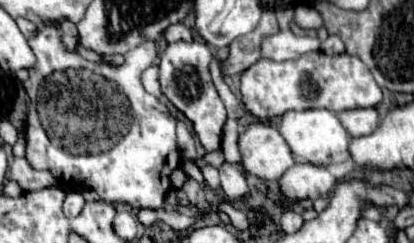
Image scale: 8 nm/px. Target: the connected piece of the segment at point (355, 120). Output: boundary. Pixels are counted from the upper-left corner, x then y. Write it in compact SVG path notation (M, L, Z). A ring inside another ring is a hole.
M357 108L357 110L345 110L339 112L337 118L343 122L343 128L351 136L367 136L371 134L379 124L379 114L375 108Z

